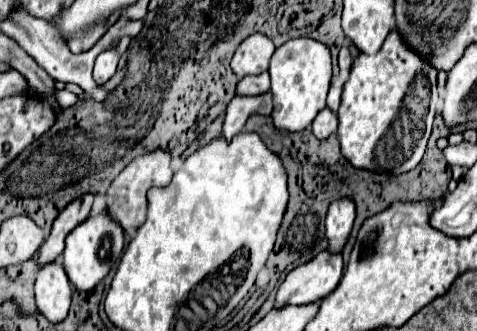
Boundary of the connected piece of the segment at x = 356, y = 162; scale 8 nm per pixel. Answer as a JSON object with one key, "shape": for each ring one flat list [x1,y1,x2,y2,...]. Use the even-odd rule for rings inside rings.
{"shape":[[396,29,390,31,384,49,380,49,376,55,364,55,360,51,354,57,350,77,342,93,342,107,338,109,340,149,354,167,398,175,414,169,420,163,426,147,414,147,412,143,398,141,396,135,390,133,390,127,404,105,402,99,412,79,420,73,426,73,428,69,430,67,426,65,424,55,416,55,416,51,412,51,412,47,408,47,408,43,400,39,400,33]]}

